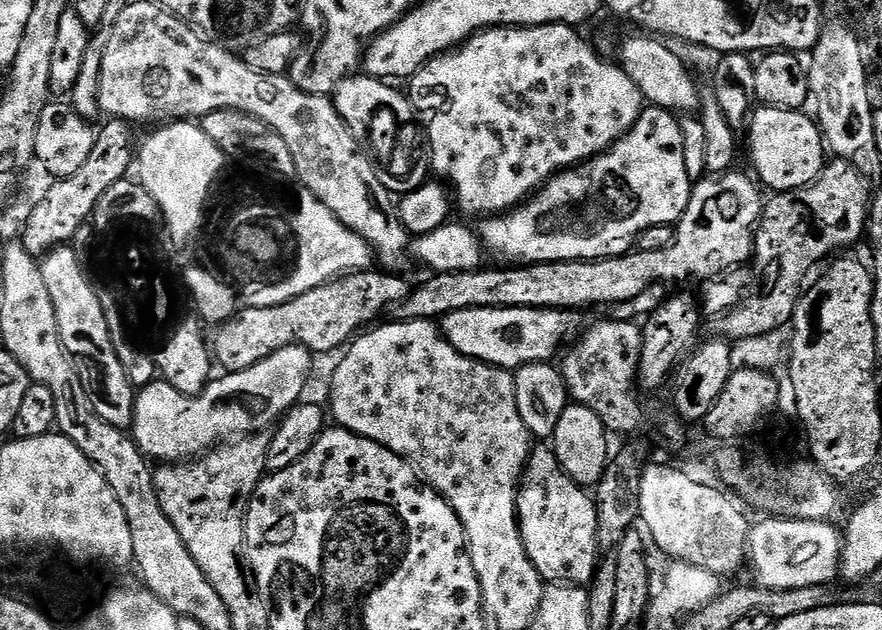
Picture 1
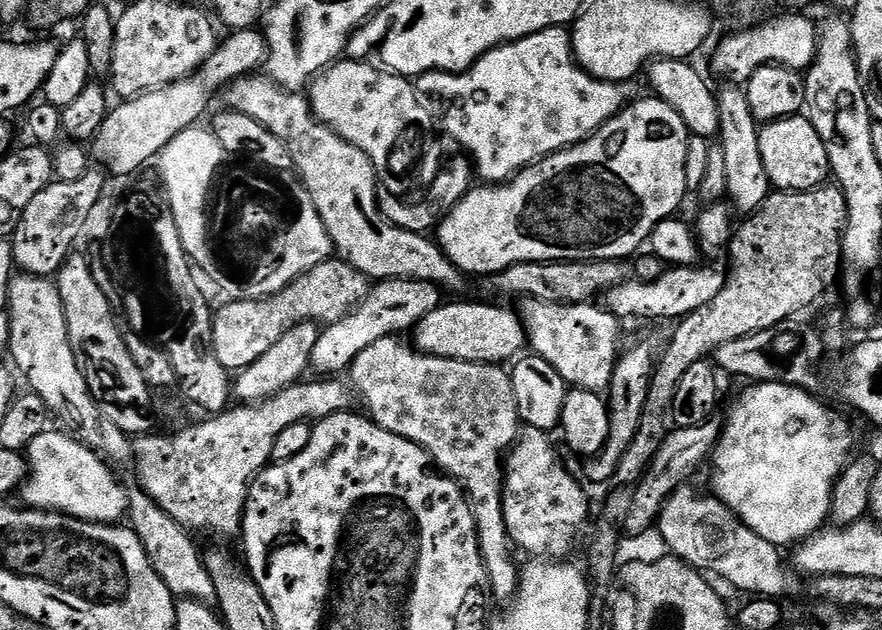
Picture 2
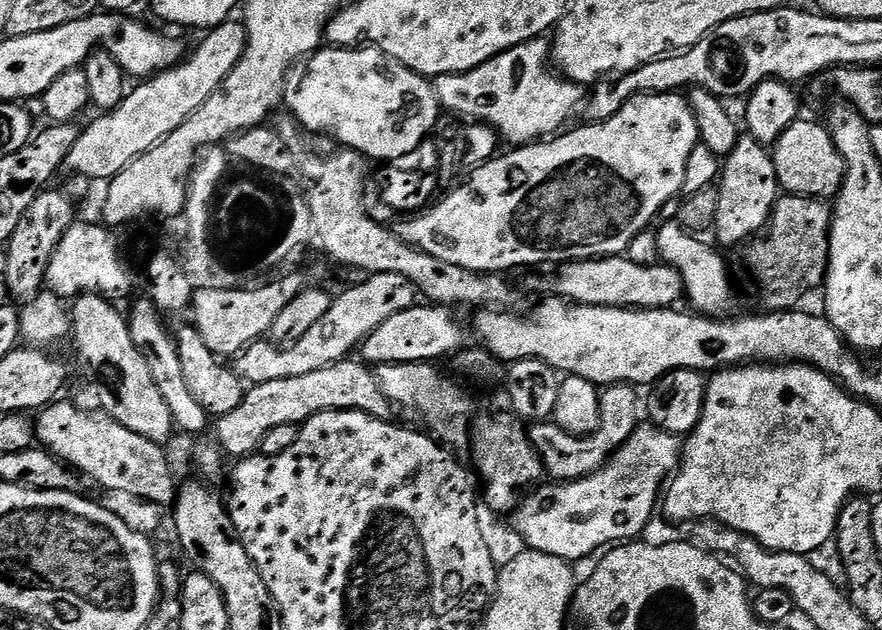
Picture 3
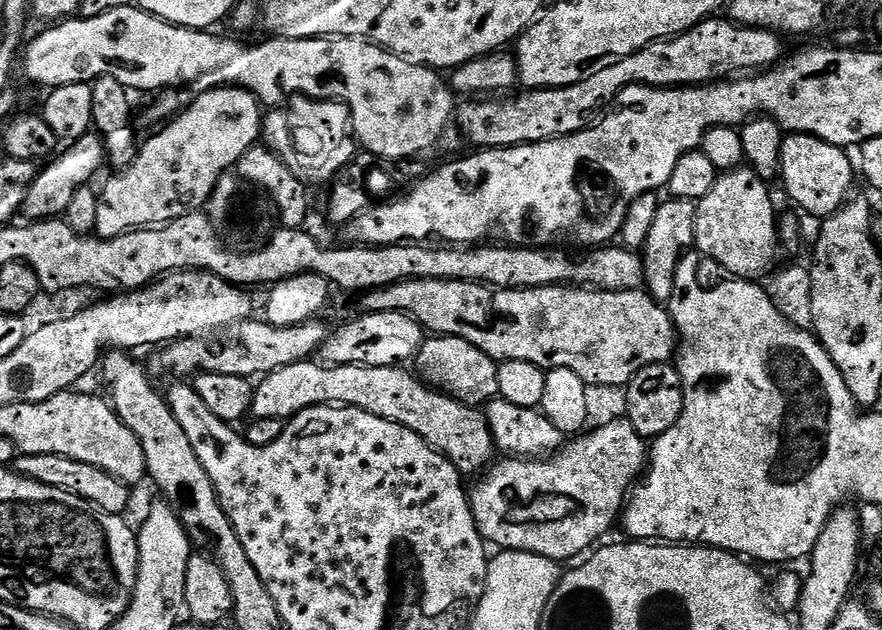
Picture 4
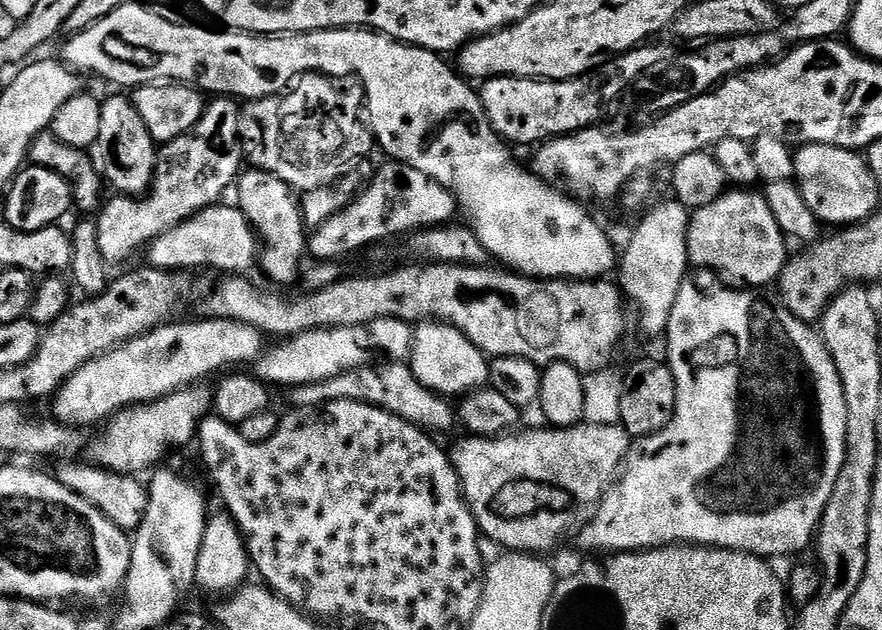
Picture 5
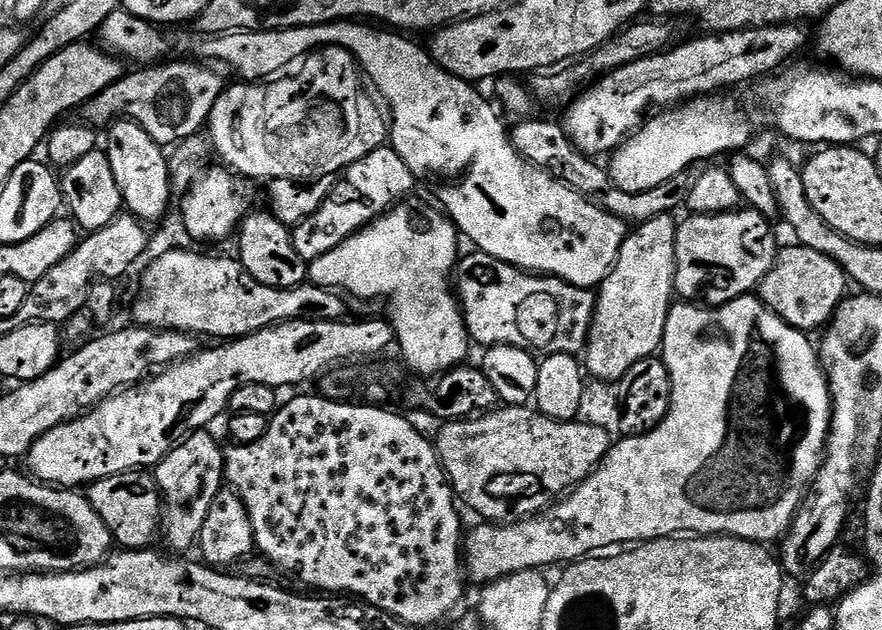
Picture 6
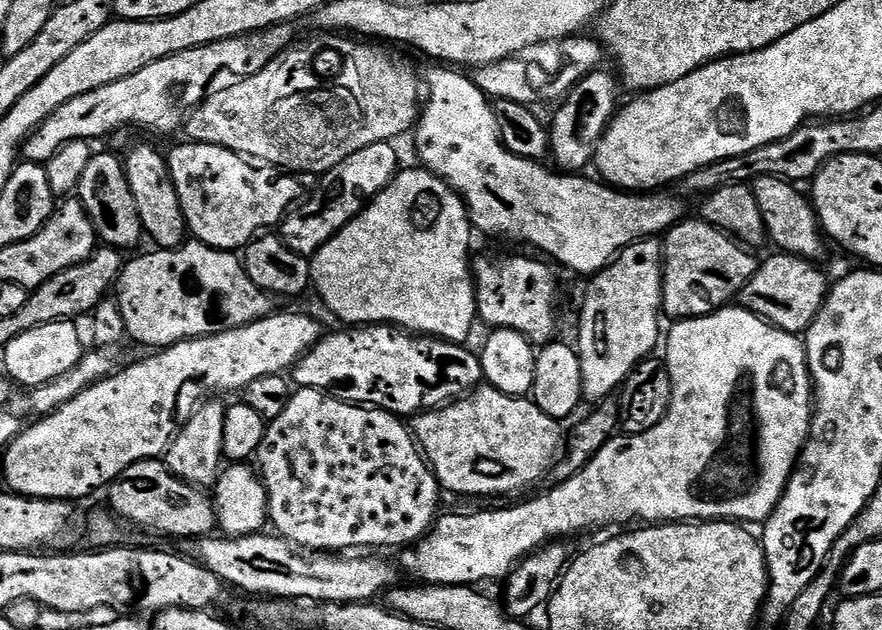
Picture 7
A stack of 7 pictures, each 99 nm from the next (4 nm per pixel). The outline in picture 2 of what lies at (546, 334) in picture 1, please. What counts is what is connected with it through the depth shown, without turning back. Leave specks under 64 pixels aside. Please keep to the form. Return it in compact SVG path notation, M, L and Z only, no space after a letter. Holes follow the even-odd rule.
M441 303L438 310L426 314L426 318L416 324L415 336L415 347L426 356L454 358L475 364L512 362L526 348L524 323L519 315L513 309L511 312L508 308L495 308L492 304Z

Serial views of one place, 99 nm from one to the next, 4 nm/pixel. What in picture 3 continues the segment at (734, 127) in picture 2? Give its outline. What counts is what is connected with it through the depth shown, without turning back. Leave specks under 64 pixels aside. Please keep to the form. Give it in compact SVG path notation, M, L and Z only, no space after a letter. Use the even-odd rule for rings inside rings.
M741 135L738 146L723 161L718 177L718 210L714 233L724 244L743 245L768 227L772 210L781 195L780 179L772 161L772 152L765 145Z

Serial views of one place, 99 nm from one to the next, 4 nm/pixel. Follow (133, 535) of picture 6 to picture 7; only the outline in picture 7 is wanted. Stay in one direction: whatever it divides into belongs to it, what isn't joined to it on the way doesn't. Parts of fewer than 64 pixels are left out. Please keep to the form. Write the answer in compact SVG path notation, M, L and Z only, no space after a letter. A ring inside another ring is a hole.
M163 459L139 460L137 464L132 464L117 480L113 480L107 489L107 507L121 521L129 520L132 524L137 524L140 528L145 528L148 532L157 532L160 536L177 536L181 542L187 542L193 538L201 536L211 536L217 531L216 506L213 497L203 488L196 487L195 484L188 484L182 478L178 478L171 472L167 463Z

